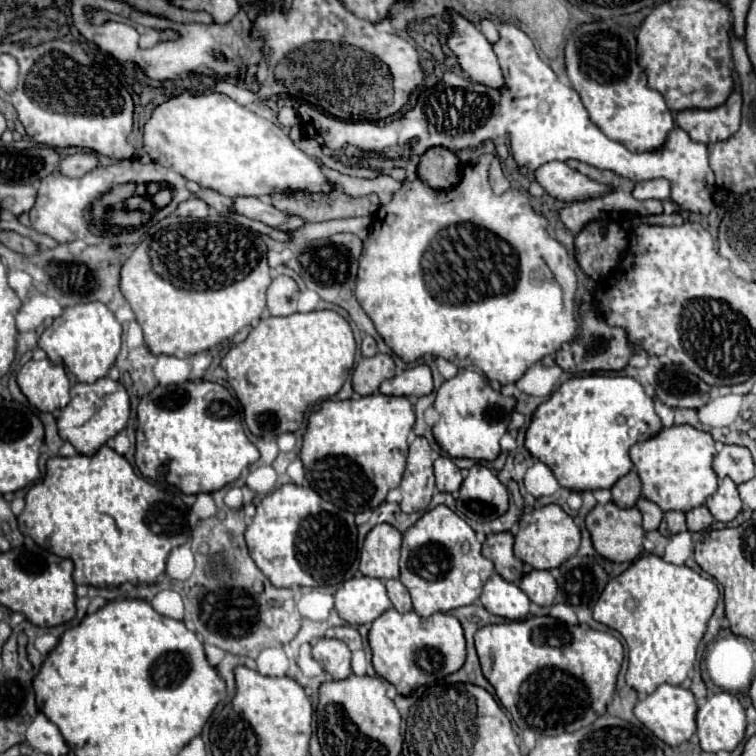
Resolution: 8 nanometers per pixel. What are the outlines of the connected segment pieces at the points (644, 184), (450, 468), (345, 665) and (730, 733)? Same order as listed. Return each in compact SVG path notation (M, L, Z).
M663 177L651 179L651 181L641 181L635 185L633 195L637 199L661 199L661 201L665 201L671 195L671 183Z
M449 457L435 459L435 479L437 479L437 489L445 493L457 493L463 483L461 469Z
M319 639L311 647L313 659L335 679L347 679L351 671L351 651L339 639Z
M715 693L697 711L697 735L703 751L733 751L745 737L747 717L731 693Z

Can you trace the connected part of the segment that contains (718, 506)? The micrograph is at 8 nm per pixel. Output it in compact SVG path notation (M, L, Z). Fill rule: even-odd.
M725 477L719 481L719 489L715 495L711 495L705 503L711 511L711 515L717 519L717 521L733 521L737 517L737 513L741 511L743 503L739 499L739 493L737 493L737 485Z

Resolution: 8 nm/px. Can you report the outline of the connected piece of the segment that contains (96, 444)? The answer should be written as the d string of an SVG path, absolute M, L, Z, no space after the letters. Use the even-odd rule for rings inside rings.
M101 377L95 383L77 383L71 389L71 401L57 419L59 435L63 441L69 441L79 453L93 455L99 451L101 445L105 445L111 437L115 437L119 431L127 427L131 413L129 405L129 395L119 381Z

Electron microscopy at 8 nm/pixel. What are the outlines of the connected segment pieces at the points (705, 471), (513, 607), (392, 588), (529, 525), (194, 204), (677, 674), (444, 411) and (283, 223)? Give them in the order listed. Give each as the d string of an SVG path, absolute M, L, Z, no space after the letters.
M691 425L663 427L647 441L631 447L631 461L643 483L643 497L657 503L663 511L689 511L705 503L717 489L717 475L711 467L715 457L715 441L711 433L699 431Z
M493 573L483 585L481 603L489 613L505 619L525 619L531 605L529 597L515 583L505 581L497 573Z
M387 579L387 581L385 581L385 587L387 587L387 593L389 593L389 599L391 599L393 607L395 607L399 613L407 613L407 611L413 609L409 591L407 591L407 587L405 587L399 579Z
M545 505L521 517L519 533L515 535L515 555L533 569L553 569L577 553L579 541L581 531L573 523L573 517L567 515L559 505Z
M191 197L183 203L179 203L179 207L175 209L175 215L183 215L183 217L191 217L191 219L205 219L209 215L209 207L201 199Z
M691 533L673 535L663 555L665 561L657 555L639 557L627 571L607 583L593 609L593 617L599 623L619 631L627 641L627 685L637 693L649 695L663 683L681 685L695 665L697 647L717 605L719 589L713 581L683 565L691 553Z
M463 369L453 379L445 381L437 391L433 407L441 417L433 425L433 435L451 457L493 461L501 451L499 439L507 433L507 425L511 413L515 411L515 405L517 399L503 395L499 389L493 389L485 375Z
M235 197L233 199L233 209L241 215L247 215L251 219L257 219L269 227L275 229L297 229L301 227L305 221L299 217L285 217L283 213L279 213L267 199L263 197Z

